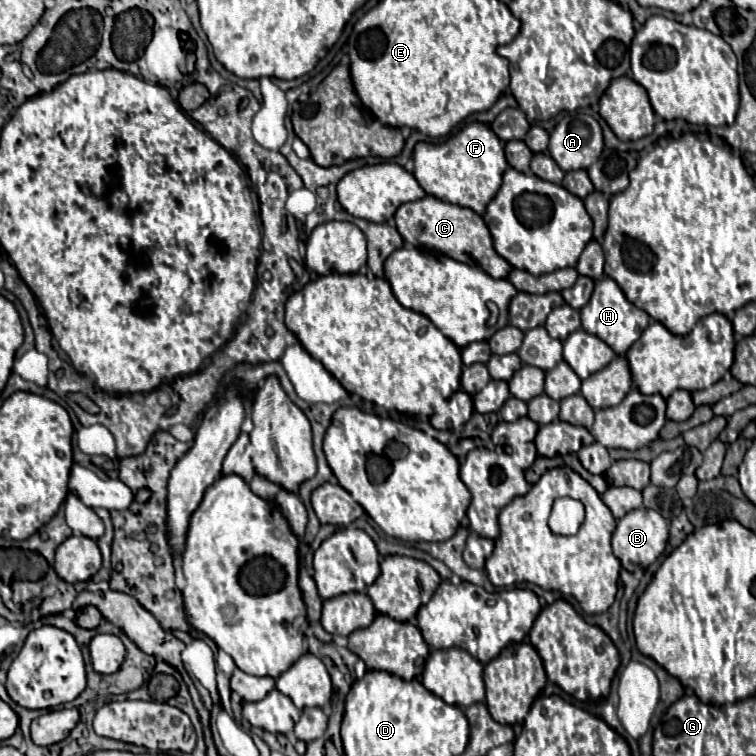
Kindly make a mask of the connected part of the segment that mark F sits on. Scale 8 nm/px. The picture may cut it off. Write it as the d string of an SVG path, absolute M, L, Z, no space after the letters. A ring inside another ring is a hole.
M478 122L464 126L444 144L418 144L414 150L414 164L414 176L428 196L472 208L480 216L496 196L502 184L502 174L508 168L502 142L488 126L482 126Z

